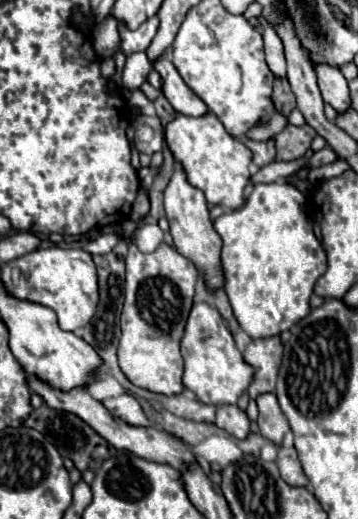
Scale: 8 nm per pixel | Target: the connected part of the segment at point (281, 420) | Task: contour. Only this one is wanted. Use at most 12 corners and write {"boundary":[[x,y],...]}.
{"boundary":[[261,394],[257,424],[261,434],[281,444],[289,422],[275,394]]}

